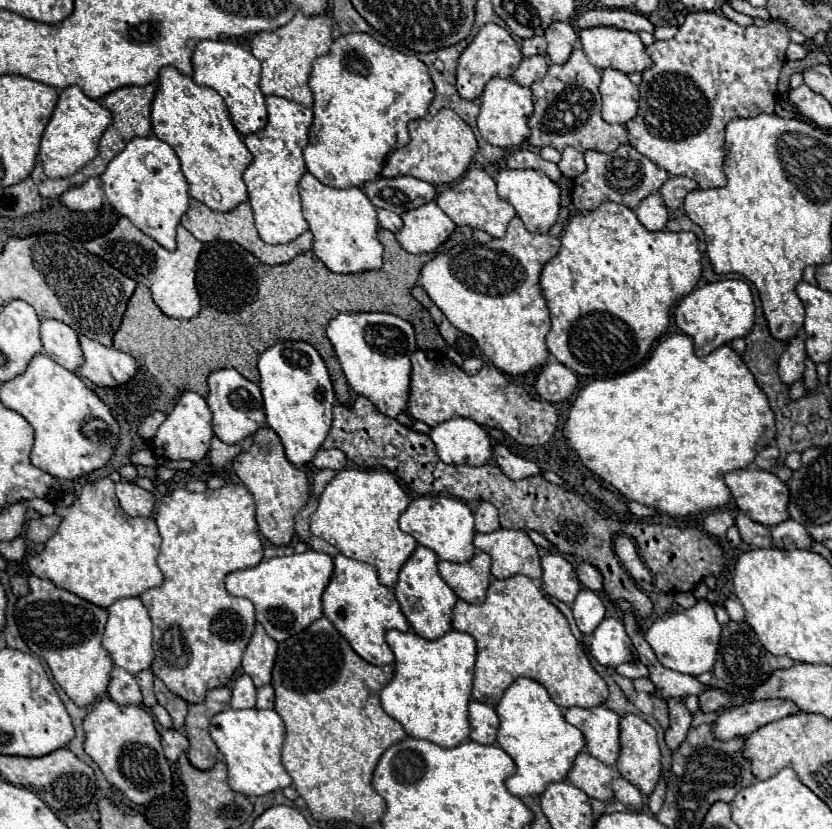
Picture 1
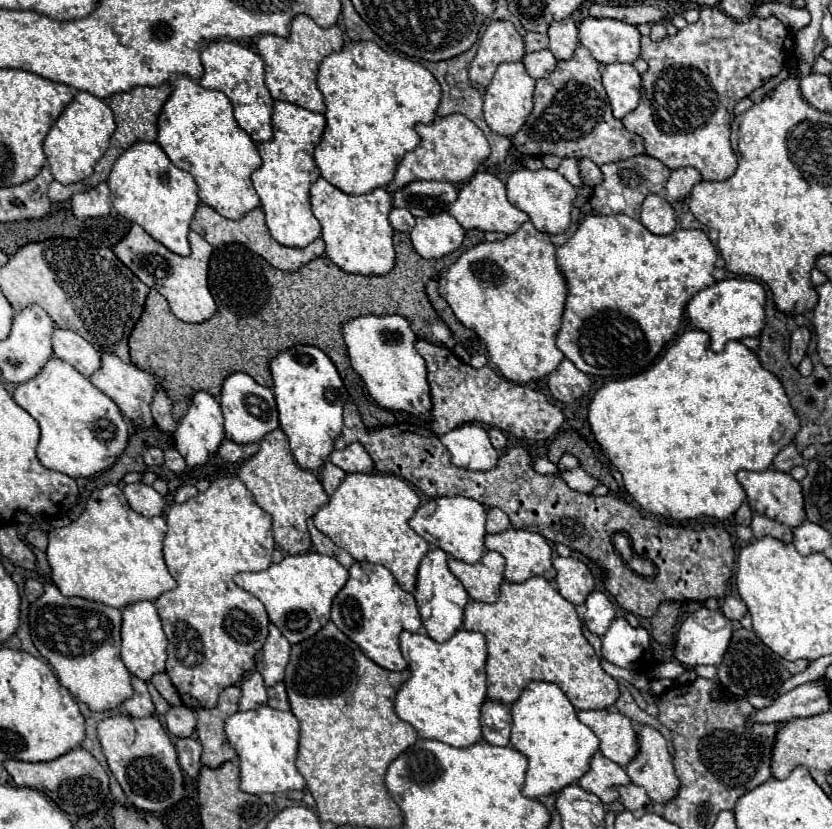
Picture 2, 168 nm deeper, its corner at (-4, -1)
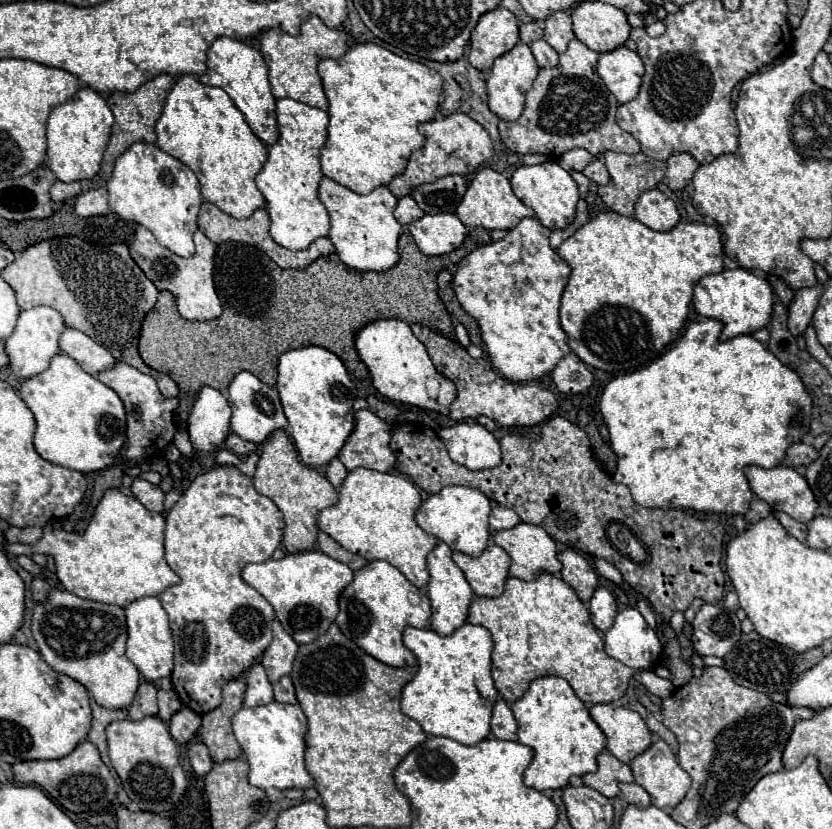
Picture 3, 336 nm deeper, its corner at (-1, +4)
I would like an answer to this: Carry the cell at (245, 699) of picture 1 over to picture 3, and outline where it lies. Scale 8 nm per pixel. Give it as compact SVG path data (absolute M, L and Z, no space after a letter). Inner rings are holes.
M256 663L250 671L248 671L248 679L246 679L246 693L244 693L244 705L246 707L258 707L258 705L266 705L274 699L272 693L272 685L266 677L266 671L260 663Z

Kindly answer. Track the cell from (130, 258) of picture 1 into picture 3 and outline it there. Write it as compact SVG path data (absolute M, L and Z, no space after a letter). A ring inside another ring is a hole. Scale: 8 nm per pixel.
M136 227L136 237L134 243L130 245L130 253L134 261L140 265L140 269L146 273L146 277L162 291L170 291L176 297L178 311L182 317L190 321L210 321L222 315L222 303L216 295L214 289L214 253L216 245L202 233L194 233L194 243L196 243L196 253L194 257L178 257L166 247L162 247L156 237L146 229L146 227Z

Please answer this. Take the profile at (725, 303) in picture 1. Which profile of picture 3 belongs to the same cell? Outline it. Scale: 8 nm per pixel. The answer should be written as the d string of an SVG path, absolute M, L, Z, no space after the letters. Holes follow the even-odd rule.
M724 269L714 275L704 275L694 287L694 307L700 315L712 317L724 323L720 341L728 341L738 335L750 335L768 325L774 305L774 293L766 279L754 275L748 269Z

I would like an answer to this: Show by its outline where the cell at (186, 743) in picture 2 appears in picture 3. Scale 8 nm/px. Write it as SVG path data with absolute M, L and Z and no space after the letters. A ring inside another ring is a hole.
M192 741L190 749L188 749L188 759L190 759L192 769L198 775L206 775L212 769L212 765L214 765L214 761L210 759L210 753L208 753L208 749L206 749L204 743L194 743Z

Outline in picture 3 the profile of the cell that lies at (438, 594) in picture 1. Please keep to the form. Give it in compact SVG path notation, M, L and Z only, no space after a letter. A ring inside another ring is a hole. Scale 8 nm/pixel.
M438 543L434 551L428 555L428 569L430 569L430 583L428 583L428 597L432 605L432 629L438 635L452 635L458 627L462 627L468 619L468 607L474 597L472 587L468 585L462 569L452 561L452 549L446 543Z

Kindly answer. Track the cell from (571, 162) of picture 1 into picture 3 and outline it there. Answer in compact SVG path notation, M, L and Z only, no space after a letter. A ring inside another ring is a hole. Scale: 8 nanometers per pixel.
M600 159L588 163L586 169L584 169L584 175L586 175L588 179L596 181L598 185L606 185L606 183L610 183L610 173L608 173L606 165L604 165Z

